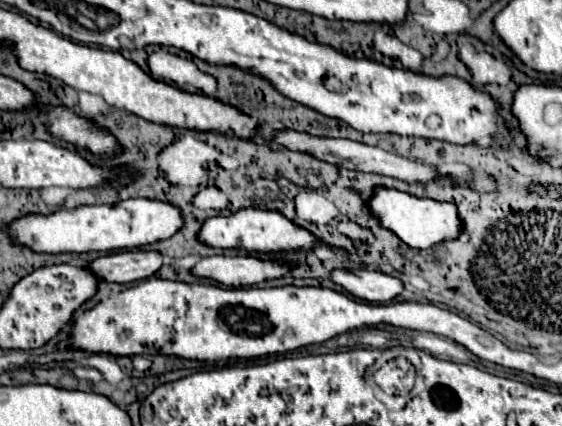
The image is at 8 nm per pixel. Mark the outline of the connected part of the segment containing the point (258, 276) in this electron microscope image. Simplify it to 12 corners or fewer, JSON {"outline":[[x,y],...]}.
{"outline":[[252,255],[202,257],[190,273],[226,287],[256,285],[290,271]]}

